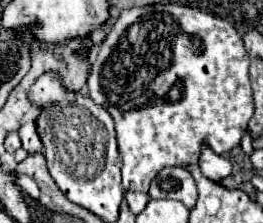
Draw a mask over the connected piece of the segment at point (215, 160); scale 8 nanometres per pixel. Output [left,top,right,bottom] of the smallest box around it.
[199,148,233,182]

